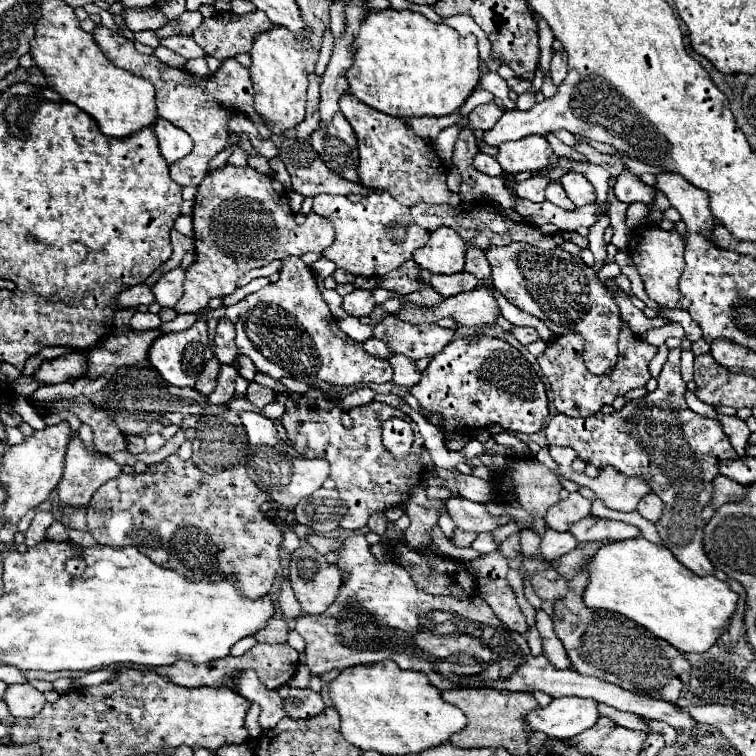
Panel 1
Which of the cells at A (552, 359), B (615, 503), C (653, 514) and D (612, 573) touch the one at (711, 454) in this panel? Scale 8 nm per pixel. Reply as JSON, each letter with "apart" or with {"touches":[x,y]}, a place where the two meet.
{"A":{"touches":[579,417]},"B":{"touches":[630,475]},"C":{"touches":[662,503]},"D":{"touches":[679,559]}}

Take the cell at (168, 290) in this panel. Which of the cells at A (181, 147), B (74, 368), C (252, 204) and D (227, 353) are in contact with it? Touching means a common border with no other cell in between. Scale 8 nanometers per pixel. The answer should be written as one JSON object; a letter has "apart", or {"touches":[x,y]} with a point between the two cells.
{"A":"apart","B":"apart","C":{"touches":[183,288]},"D":"apart"}

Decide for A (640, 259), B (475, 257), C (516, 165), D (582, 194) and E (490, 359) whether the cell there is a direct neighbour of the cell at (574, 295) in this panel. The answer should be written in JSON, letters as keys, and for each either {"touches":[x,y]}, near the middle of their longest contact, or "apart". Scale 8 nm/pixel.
{"A":"apart","B":{"touches":[489,265]},"C":"apart","D":"apart","E":"apart"}

